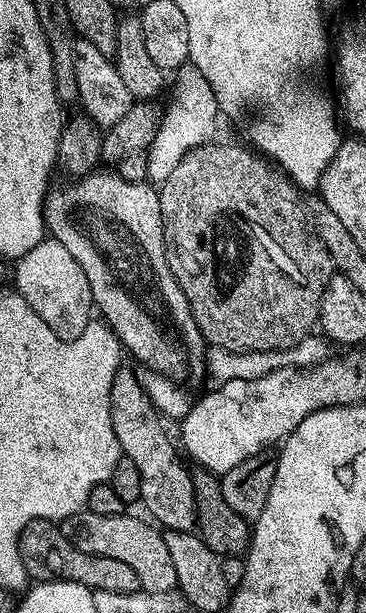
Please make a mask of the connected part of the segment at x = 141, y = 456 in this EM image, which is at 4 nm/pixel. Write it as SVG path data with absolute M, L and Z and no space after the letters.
M128 367L122 368L111 383L109 410L111 427L115 427L115 439L119 443L123 456L131 459L135 467L139 467L140 504L149 508L148 516L165 529L184 533L194 532L197 524L197 504L193 494L193 473L185 470L186 462L179 456L178 446L174 442L174 446L169 442L169 437L161 426L162 418L158 410L154 409L153 401L145 392L144 384L133 378L133 373Z

